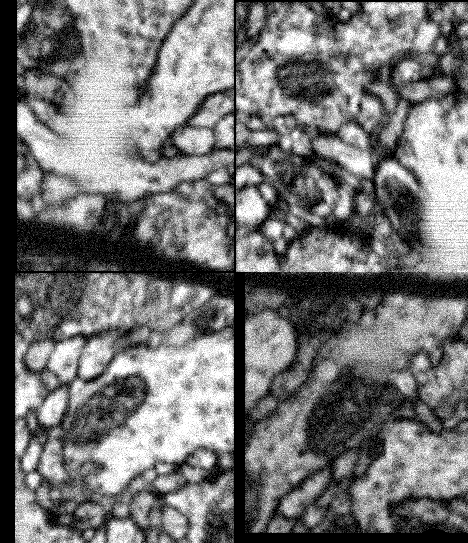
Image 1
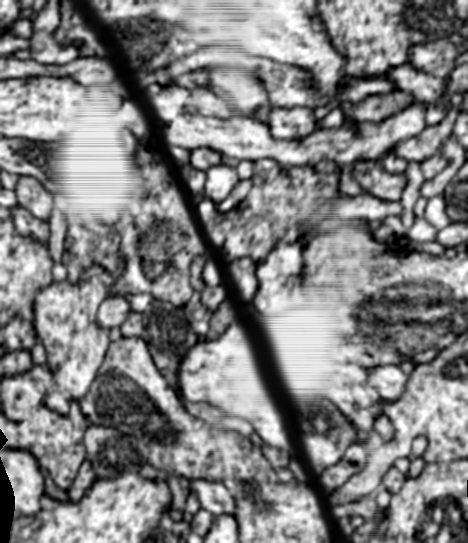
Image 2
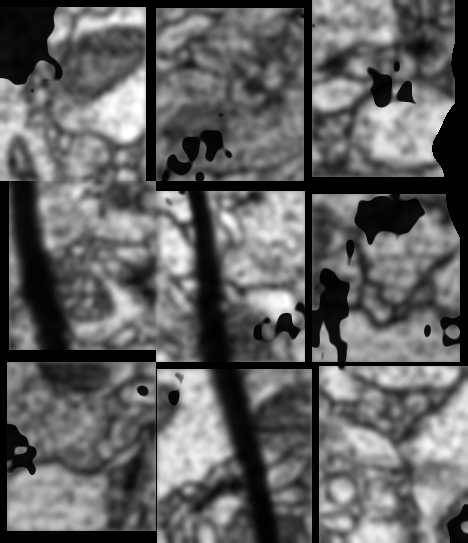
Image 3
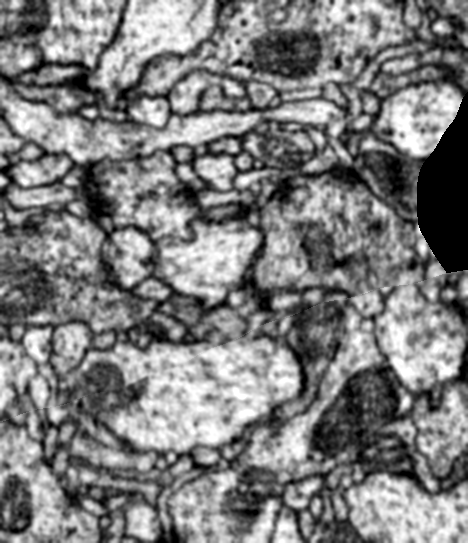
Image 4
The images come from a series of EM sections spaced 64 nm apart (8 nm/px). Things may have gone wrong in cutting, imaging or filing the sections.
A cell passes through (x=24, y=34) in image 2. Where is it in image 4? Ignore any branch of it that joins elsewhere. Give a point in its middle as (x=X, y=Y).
(x=442, y=27)

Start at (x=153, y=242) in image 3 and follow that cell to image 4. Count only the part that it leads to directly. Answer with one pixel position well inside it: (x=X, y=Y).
(x=332, y=92)

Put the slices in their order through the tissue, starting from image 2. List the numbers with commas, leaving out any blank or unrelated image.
2, 4, 1, 3

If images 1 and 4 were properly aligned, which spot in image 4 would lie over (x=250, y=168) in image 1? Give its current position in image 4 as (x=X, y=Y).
(x=222, y=139)

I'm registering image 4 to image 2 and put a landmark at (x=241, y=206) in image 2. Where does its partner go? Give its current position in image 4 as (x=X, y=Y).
(x=187, y=193)

